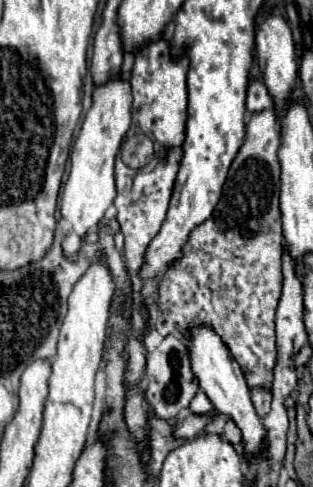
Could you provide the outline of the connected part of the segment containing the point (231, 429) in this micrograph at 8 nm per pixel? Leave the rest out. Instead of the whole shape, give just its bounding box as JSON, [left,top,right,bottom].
[224,421,242,445]

